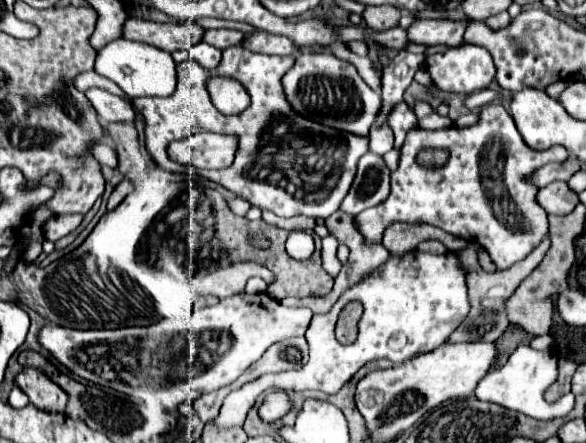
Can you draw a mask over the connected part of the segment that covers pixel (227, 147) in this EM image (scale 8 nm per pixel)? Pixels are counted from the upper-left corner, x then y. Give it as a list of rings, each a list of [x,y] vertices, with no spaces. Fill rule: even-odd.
[[[196,134],[168,146],[172,160],[194,168],[226,168],[234,160],[234,140],[220,134]]]

